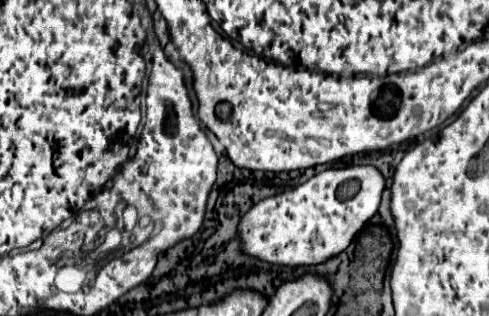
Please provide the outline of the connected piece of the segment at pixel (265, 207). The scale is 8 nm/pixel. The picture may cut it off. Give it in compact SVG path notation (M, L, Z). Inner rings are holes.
M375 166L329 168L315 174L293 190L253 204L253 208L241 216L237 226L241 252L251 258L289 268L323 264L341 254L353 242L355 234L373 218L379 208L383 188L385 180ZM351 180L359 184L355 194L347 192L347 182Z

